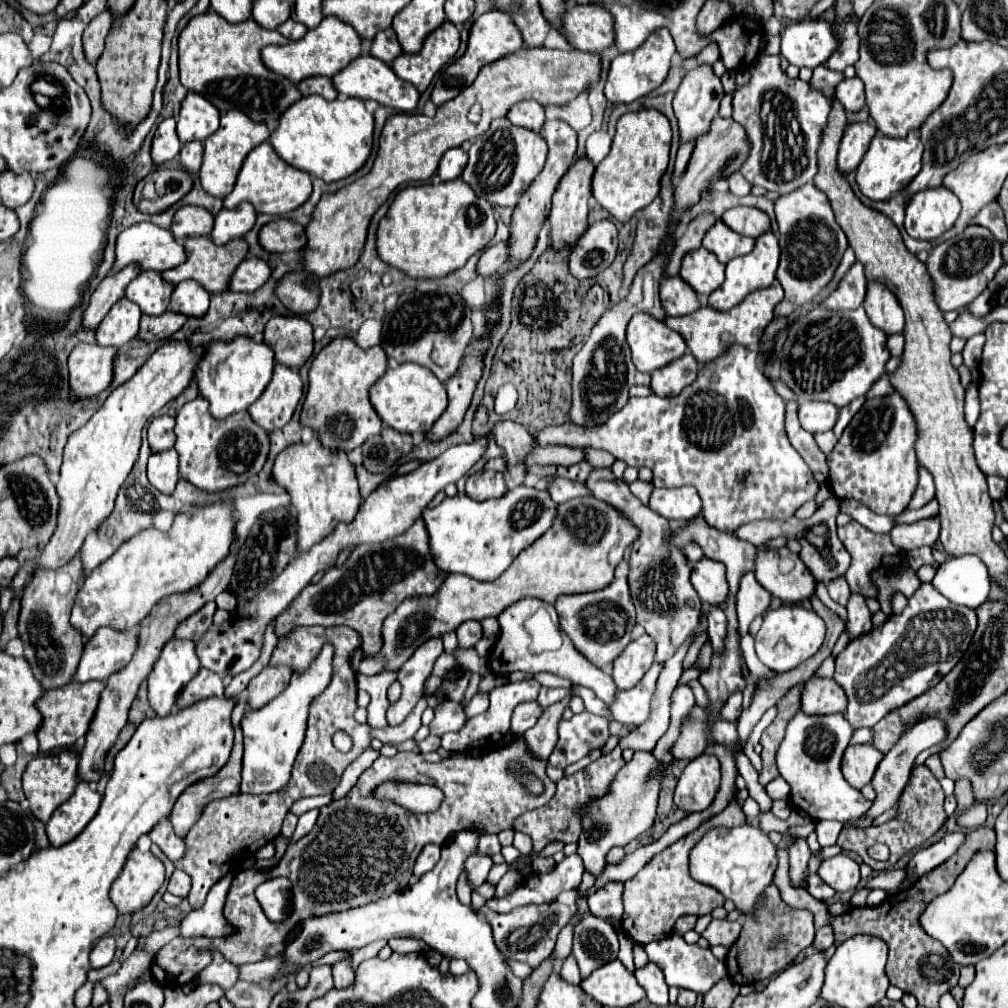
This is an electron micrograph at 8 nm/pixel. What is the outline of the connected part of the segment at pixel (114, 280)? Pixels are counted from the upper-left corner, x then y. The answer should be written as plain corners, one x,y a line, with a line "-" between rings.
125,267
121,273
109,273
93,291
89,305
83,313
83,329
95,329
107,311
123,297
125,287
133,281
133,277
139,275
137,267

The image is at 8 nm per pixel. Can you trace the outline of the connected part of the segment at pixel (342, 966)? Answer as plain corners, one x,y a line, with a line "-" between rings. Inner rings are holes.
339,961
333,965
333,979
335,979
335,989
345,989
351,987
355,981
355,973
351,971
349,961

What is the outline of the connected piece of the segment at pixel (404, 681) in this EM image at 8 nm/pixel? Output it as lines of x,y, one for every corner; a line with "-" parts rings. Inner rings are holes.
427,639
417,651
403,663
399,671
399,681
403,685
401,697
387,709
389,725
399,725
413,711
417,701
423,697
423,683
429,677
435,659
443,653
441,639

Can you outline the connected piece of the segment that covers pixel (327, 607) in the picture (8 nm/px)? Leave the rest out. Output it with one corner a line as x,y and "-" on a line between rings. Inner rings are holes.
419,517
411,529
403,535
379,543
379,545
361,545
357,547
343,567
329,569
323,579
315,585
305,587
301,595
275,619
275,633
285,635
291,627
297,625
347,625
361,633
363,651
377,653
383,643
383,621
391,615
405,597
411,595
433,595
441,583
447,579
443,571
437,571
433,555
429,549
429,535
423,519

